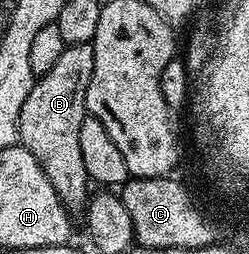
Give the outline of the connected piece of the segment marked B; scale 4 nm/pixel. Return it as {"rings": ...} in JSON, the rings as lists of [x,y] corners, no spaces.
{"rings":[[[91,42],[85,44],[64,45],[57,64],[49,68],[49,72],[38,75],[32,81],[29,96],[25,96],[25,104],[21,104],[19,117],[18,145],[24,146],[35,157],[37,164],[41,164],[41,172],[49,176],[49,184],[61,200],[61,204],[68,212],[82,211],[87,205],[89,197],[89,179],[87,176],[87,156],[85,153],[85,123],[89,117],[87,112],[87,89],[89,80],[93,76],[93,56],[95,48]]]}

